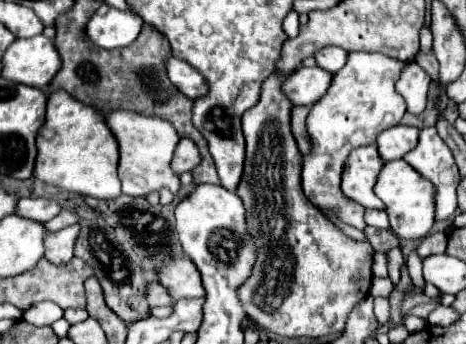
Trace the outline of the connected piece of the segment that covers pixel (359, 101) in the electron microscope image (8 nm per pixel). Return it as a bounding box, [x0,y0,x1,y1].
[302,53,404,229]

